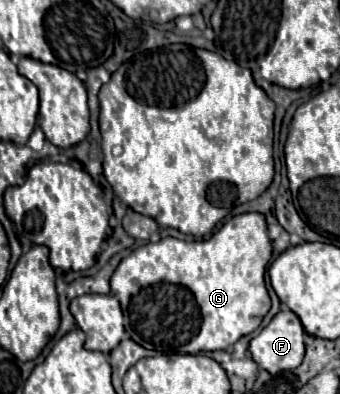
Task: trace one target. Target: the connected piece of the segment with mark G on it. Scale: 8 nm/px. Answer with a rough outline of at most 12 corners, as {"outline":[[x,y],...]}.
{"outline":[[260,212],[132,250],[124,328],[162,354],[226,350],[270,310]]}

